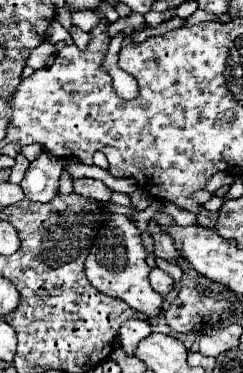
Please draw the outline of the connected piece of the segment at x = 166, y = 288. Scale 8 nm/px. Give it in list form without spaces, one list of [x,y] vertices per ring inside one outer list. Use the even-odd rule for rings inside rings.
[[[154,267],[154,269],[150,271],[150,285],[152,285],[162,297],[166,297],[166,295],[172,291],[174,279],[172,279],[166,271],[162,271],[160,267]]]

